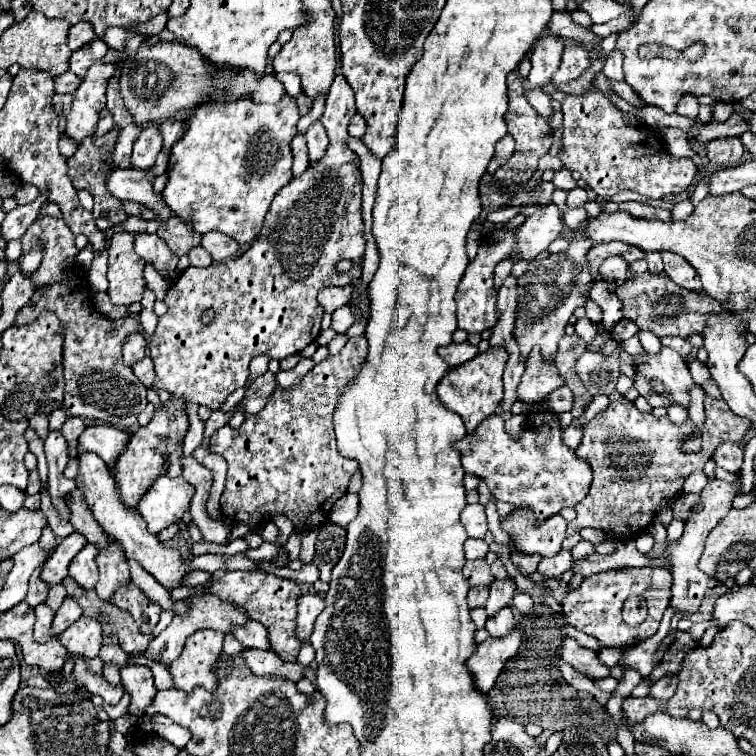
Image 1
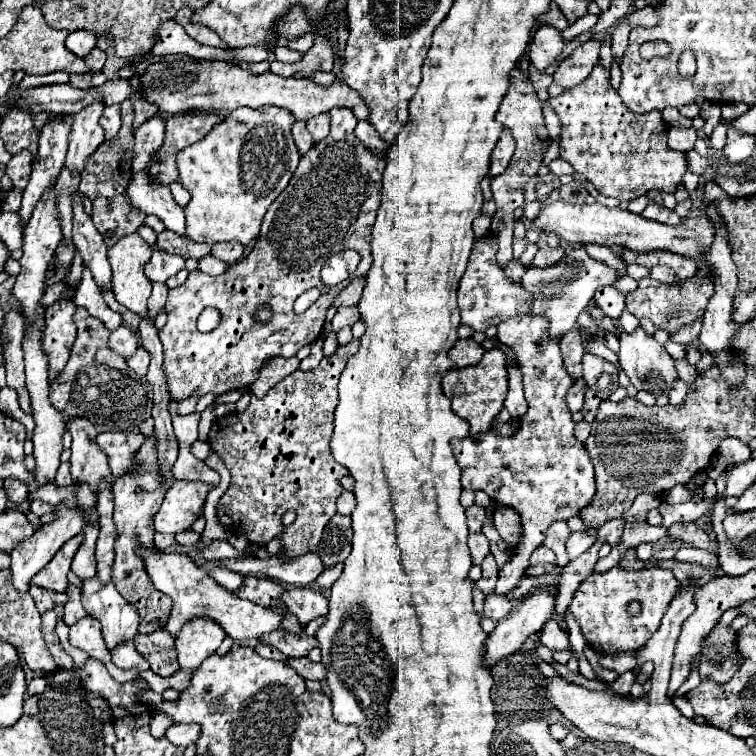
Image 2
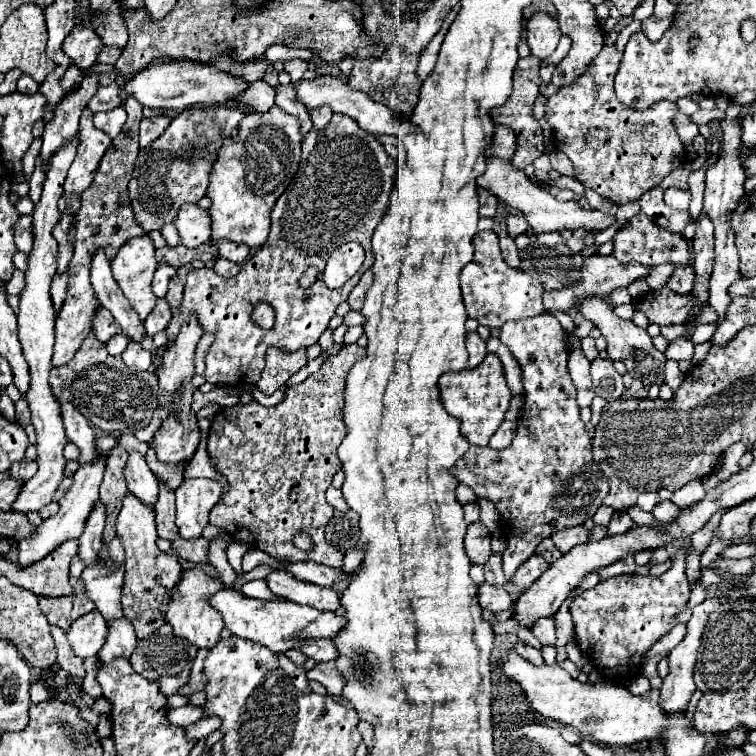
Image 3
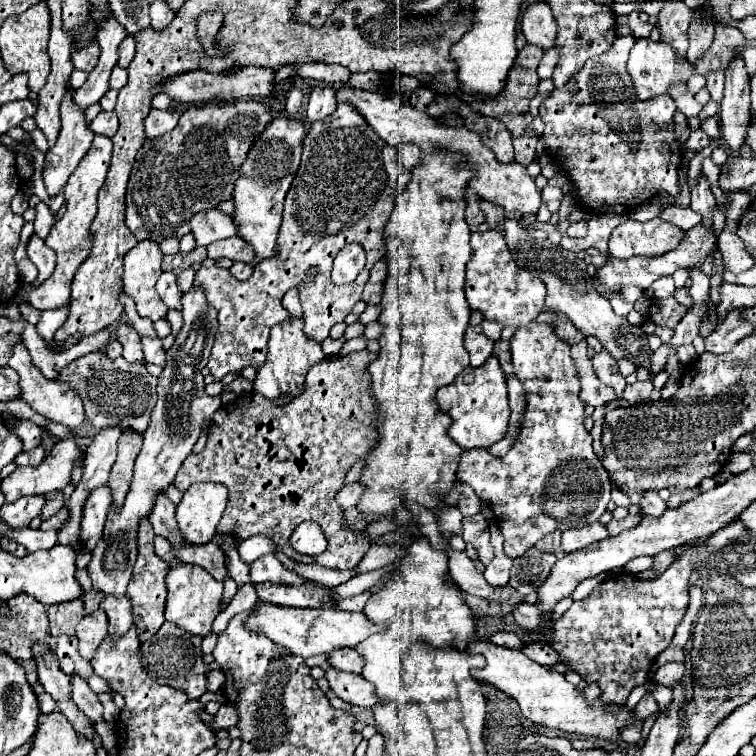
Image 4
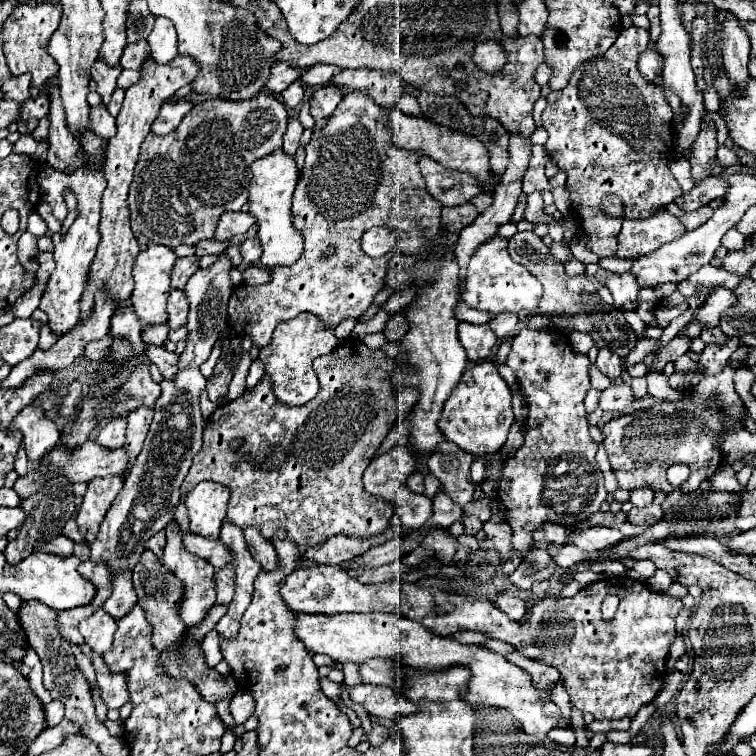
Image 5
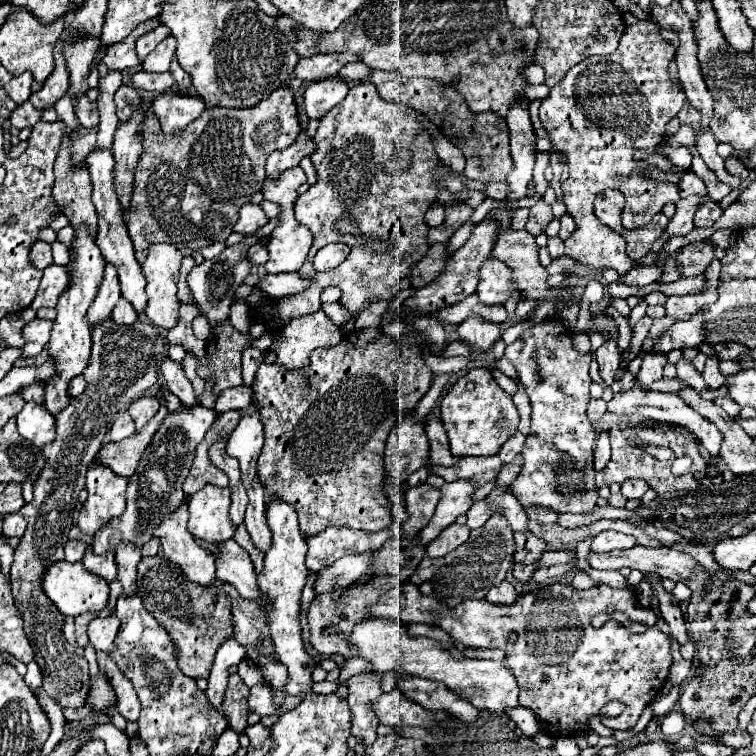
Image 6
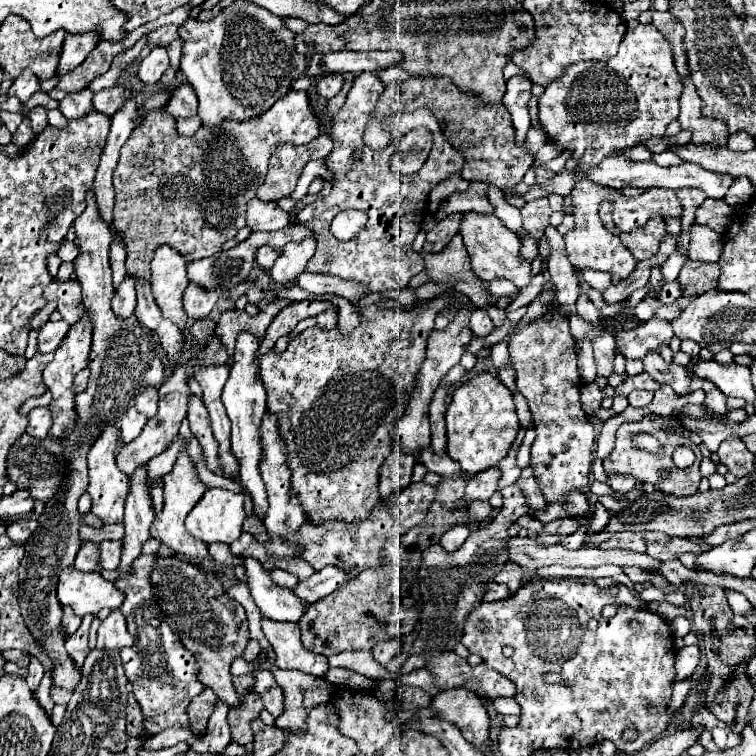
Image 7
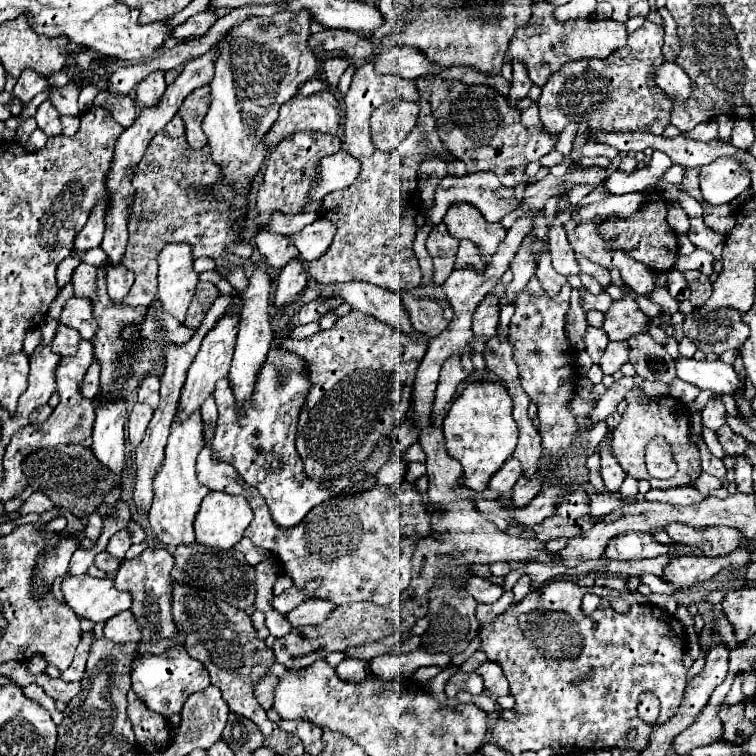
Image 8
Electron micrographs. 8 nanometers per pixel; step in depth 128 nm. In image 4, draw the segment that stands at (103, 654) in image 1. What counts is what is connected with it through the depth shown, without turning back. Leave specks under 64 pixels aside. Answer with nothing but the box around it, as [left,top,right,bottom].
[86,288,216,596]

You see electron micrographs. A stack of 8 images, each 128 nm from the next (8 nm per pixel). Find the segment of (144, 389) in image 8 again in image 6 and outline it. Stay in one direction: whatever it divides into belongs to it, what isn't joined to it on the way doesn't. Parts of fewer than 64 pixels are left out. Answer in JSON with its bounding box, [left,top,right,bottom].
[128,396,160,430]

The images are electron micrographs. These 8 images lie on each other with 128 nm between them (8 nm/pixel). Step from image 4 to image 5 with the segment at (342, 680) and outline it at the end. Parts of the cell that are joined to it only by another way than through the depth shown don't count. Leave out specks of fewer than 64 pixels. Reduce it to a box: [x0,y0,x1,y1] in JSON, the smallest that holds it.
[346,684,416,718]

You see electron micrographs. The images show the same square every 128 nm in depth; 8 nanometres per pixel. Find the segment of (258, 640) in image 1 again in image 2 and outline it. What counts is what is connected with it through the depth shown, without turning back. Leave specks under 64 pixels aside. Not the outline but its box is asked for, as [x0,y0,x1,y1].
[260,630,318,656]

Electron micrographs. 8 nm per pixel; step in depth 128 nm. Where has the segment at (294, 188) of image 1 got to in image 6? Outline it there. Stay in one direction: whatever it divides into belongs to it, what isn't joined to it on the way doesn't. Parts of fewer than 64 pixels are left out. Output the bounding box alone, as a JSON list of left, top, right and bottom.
[250,84,438,326]

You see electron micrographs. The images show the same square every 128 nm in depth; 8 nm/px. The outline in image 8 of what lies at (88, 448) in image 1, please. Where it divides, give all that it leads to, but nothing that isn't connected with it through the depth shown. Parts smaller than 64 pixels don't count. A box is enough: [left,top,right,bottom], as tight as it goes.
[288,600,334,628]

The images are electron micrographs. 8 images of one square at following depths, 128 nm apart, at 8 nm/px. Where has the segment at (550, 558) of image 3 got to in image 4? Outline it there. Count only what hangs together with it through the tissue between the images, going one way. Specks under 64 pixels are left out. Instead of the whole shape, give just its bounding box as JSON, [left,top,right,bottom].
[535,530,565,557]

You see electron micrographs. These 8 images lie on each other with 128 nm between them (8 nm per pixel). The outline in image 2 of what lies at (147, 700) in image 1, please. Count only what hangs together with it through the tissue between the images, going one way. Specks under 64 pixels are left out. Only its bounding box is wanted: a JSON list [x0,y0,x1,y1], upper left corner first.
[112,640,148,672]

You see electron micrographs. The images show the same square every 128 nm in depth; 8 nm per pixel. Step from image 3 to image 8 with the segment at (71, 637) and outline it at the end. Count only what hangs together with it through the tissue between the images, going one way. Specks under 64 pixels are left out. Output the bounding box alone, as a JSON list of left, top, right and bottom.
[104,612,140,642]

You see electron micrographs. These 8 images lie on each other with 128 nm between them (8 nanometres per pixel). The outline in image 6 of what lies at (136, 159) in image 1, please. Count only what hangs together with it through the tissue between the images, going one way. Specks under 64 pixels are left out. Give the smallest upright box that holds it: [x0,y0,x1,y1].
[152,94,206,134]

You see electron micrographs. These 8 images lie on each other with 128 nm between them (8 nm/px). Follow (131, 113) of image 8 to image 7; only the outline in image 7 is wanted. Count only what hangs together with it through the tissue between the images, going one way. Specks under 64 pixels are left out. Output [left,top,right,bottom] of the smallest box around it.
[94,86,132,116]

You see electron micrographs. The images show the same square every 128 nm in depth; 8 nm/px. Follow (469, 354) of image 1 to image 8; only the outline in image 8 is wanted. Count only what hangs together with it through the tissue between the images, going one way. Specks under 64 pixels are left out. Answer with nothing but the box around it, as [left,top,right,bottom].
[472,296,498,338]

